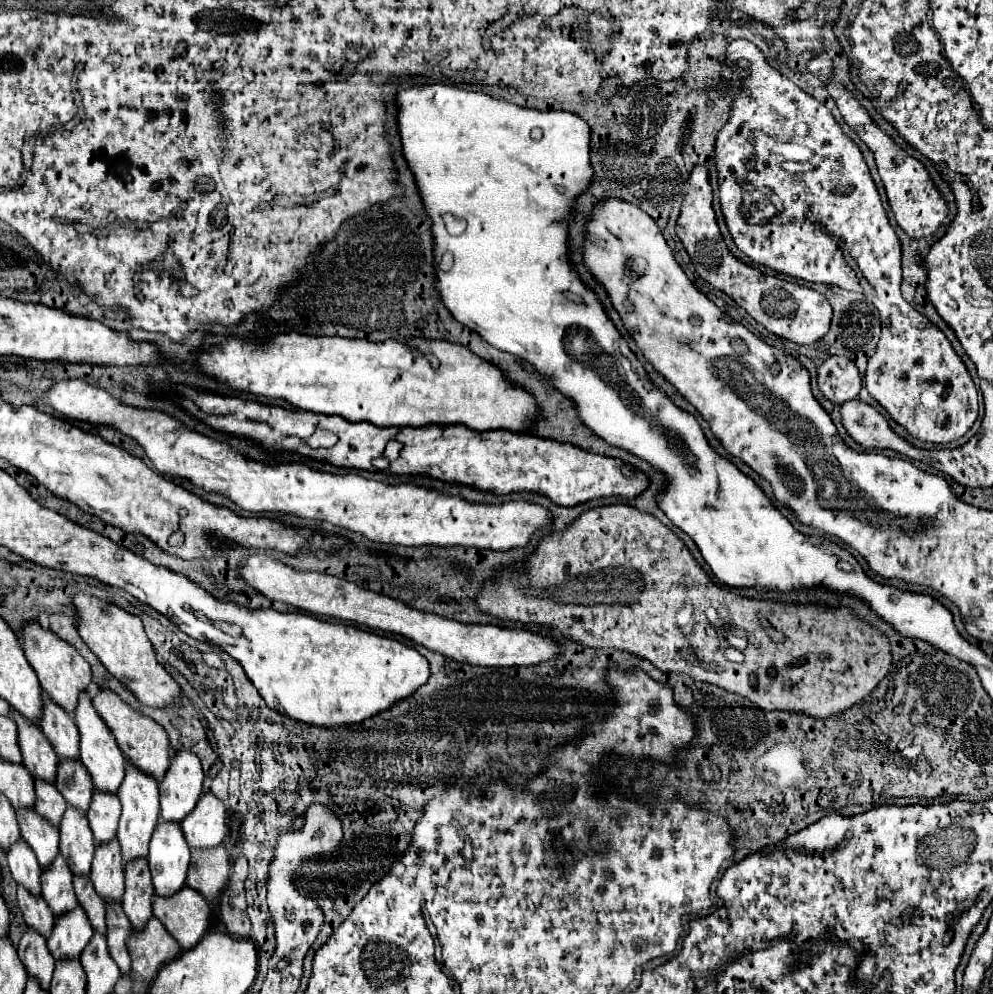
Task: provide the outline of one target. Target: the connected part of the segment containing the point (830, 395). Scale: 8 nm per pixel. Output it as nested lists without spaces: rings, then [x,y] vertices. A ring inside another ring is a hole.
[[[831,355],[817,369],[817,385],[821,393],[833,403],[857,399],[861,389],[861,375],[855,363],[843,355]]]

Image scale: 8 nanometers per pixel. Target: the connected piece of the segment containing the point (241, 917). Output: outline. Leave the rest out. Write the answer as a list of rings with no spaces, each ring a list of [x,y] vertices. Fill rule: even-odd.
[[[239,857],[233,863],[231,879],[227,889],[221,893],[221,917],[227,931],[237,939],[249,939],[251,921],[245,911],[245,879],[247,879],[247,857]]]

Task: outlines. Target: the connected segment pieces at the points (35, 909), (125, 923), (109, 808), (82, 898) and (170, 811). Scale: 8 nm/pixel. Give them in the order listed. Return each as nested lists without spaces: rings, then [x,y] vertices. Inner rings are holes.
[[[19,887],[17,901],[19,901],[19,909],[23,913],[27,927],[37,931],[45,939],[49,939],[51,931],[53,931],[55,917],[51,915],[51,911],[47,911],[47,903],[43,903],[43,897],[35,899],[33,895],[27,895],[27,891],[23,891],[23,887]]]
[[[107,903],[107,947],[113,961],[119,965],[121,975],[131,973],[131,959],[127,949],[127,939],[131,931],[131,923],[127,915],[123,915],[121,903]]]
[[[99,791],[93,793],[87,819],[97,845],[103,845],[115,839],[119,815],[121,815],[121,803],[115,795],[99,795]]]
[[[73,879],[73,887],[75,887],[75,895],[79,899],[79,905],[87,913],[91,927],[97,933],[105,935],[105,903],[95,893],[93,883],[89,879]]]
[[[191,751],[175,753],[169,771],[159,783],[161,793],[161,821],[181,823],[197,805],[201,797],[203,769],[199,757]]]

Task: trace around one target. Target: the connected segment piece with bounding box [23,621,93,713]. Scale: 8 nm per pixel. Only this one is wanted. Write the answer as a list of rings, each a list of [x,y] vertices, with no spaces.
[[[31,621],[25,625],[23,649],[25,649],[27,661],[35,669],[39,683],[41,683],[43,691],[49,695],[49,699],[53,703],[57,703],[61,709],[65,709],[67,713],[73,713],[79,703],[81,691],[87,691],[89,683],[93,683],[89,663],[69,643],[63,643],[63,639],[59,639],[53,631],[43,629],[37,621]]]

